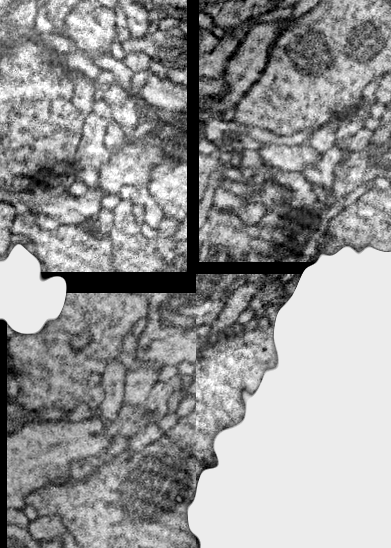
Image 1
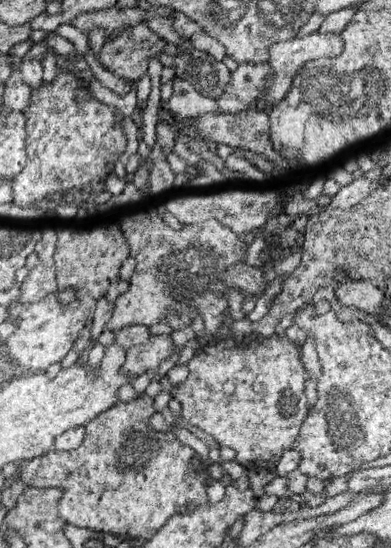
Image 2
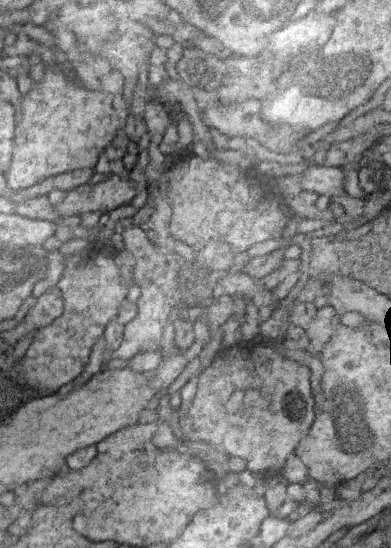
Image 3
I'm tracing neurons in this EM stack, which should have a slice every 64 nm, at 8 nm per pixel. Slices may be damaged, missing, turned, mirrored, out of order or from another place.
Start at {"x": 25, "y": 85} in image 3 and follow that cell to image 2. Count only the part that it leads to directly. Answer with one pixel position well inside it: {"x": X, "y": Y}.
{"x": 31, "y": 69}

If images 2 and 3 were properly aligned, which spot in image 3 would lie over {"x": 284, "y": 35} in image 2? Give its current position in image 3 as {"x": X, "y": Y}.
{"x": 271, "y": 25}

